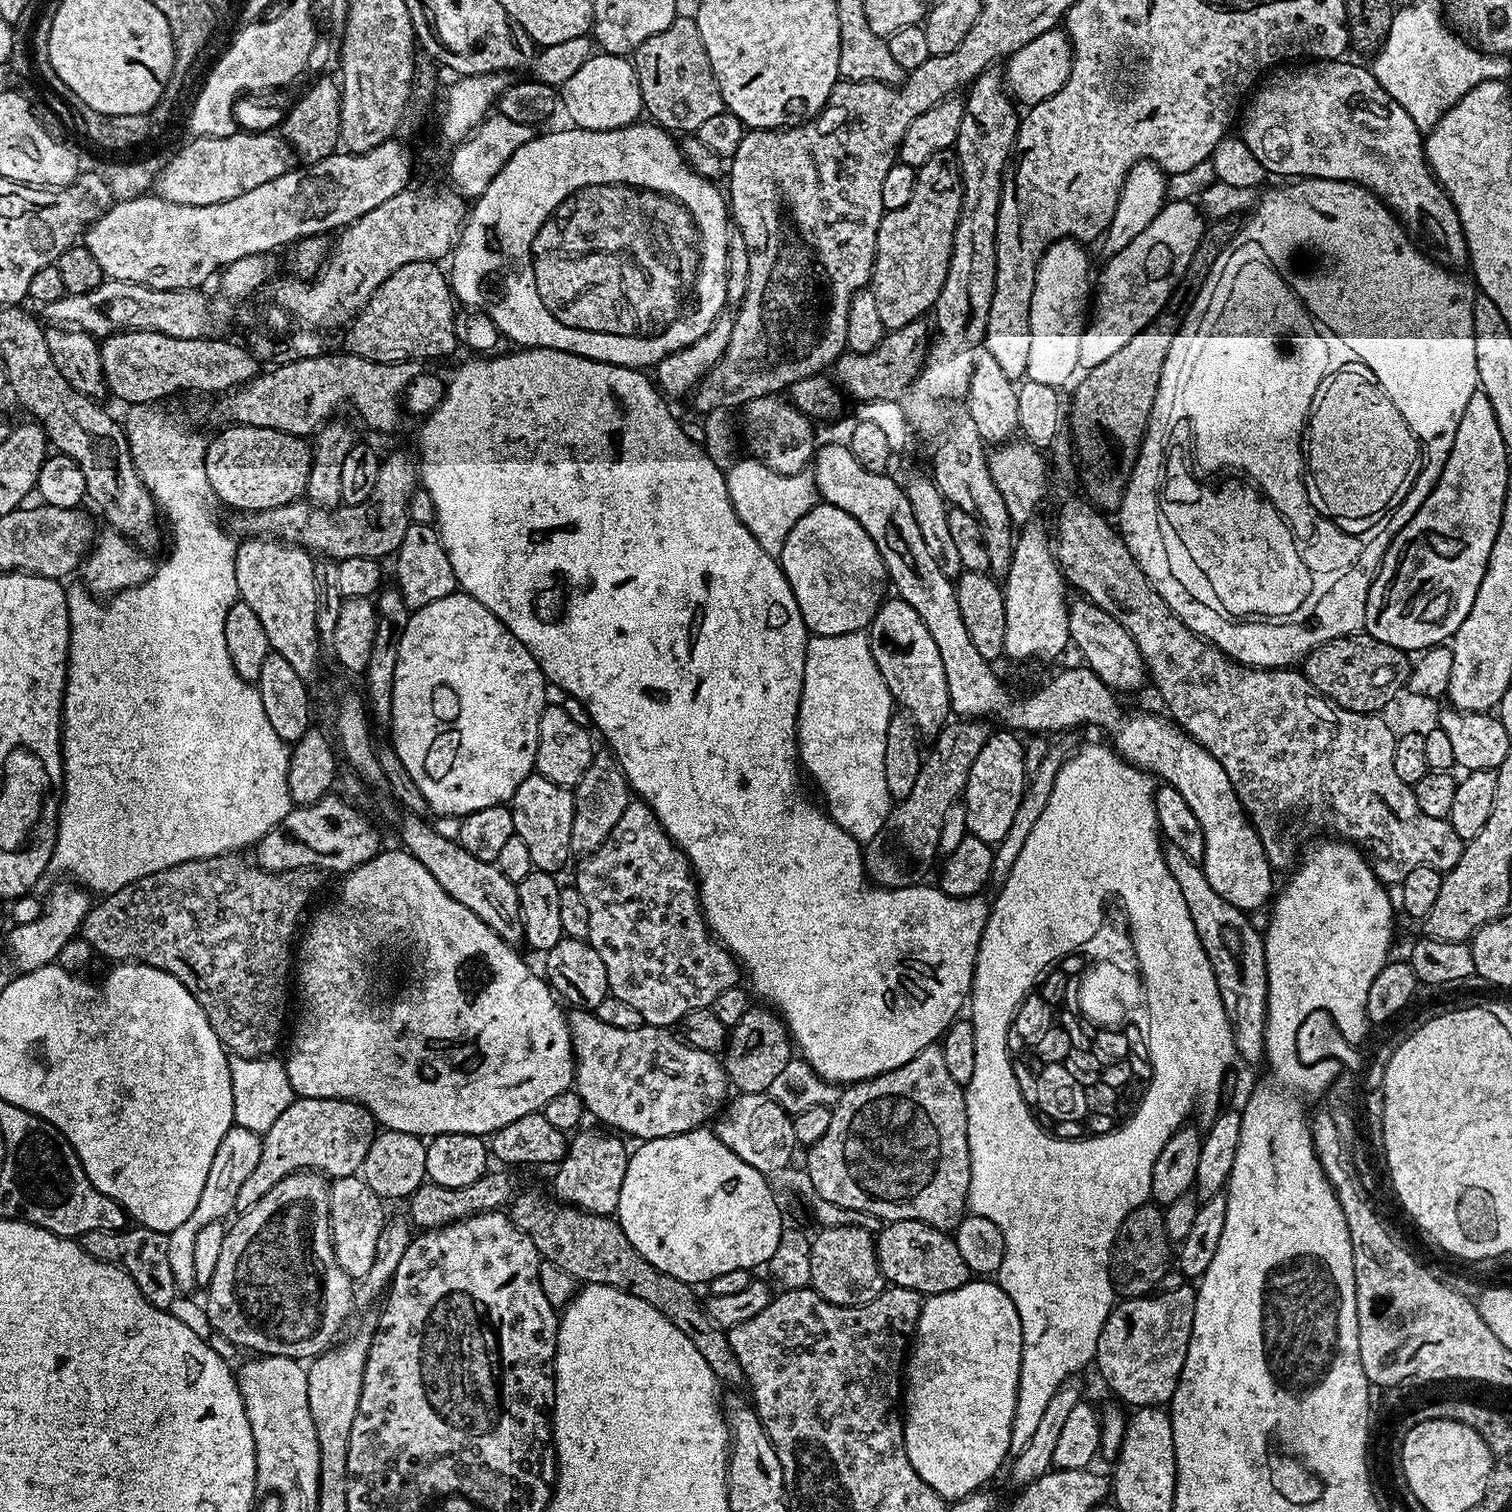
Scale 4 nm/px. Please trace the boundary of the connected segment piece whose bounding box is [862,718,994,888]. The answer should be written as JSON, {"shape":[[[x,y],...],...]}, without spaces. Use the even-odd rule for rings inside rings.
{"shape":[[[956,718],[948,723],[936,734],[933,743],[934,746],[928,755],[925,755],[920,769],[918,770],[918,779],[914,782],[914,790],[906,794],[906,798],[899,801],[887,813],[888,816],[880,824],[880,829],[869,838],[868,844],[863,845],[864,871],[868,874],[868,879],[873,884],[882,888],[909,888],[915,884],[923,884],[929,878],[928,871],[936,858],[942,832],[946,824],[946,818],[956,801],[959,801],[964,791],[966,782],[969,780],[970,767],[974,764],[978,753],[994,731],[993,725],[983,718]]]}

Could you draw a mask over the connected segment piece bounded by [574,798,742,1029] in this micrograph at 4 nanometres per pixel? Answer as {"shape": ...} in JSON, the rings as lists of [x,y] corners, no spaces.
{"shape":[[[636,798],[628,803],[626,810],[622,810],[622,818],[618,818],[618,826],[602,842],[602,846],[591,856],[579,861],[580,869],[576,872],[574,887],[578,894],[582,894],[582,899],[586,902],[590,910],[590,934],[587,941],[598,950],[598,958],[602,958],[602,963],[606,965],[606,978],[608,979],[608,991],[611,995],[622,998],[629,1006],[634,1006],[638,1014],[642,1014],[645,1025],[654,1028],[671,1029],[679,1025],[684,1016],[700,1008],[711,1008],[713,1002],[726,990],[737,987],[739,976],[742,976],[738,961],[711,932],[708,931],[708,924],[704,921],[704,910],[700,906],[700,894],[695,875],[688,859],[684,857],[684,852],[676,843],[664,832],[664,828],[658,822],[658,818],[652,813],[651,808],[643,800]]]}

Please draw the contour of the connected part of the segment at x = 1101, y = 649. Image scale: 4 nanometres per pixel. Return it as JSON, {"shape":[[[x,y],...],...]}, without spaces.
{"shape":[[[1076,598],[1068,606],[1068,638],[1071,647],[1080,651],[1083,663],[1106,687],[1111,688],[1113,693],[1132,692],[1146,684],[1146,669],[1144,659],[1130,634],[1106,610],[1092,603],[1087,598]]]}

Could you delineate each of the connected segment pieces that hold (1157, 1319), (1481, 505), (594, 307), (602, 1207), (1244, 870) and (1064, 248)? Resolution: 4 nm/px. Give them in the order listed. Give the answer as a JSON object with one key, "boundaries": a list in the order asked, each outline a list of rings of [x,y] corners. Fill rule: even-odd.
{"boundaries":[[[[1188,1282],[1180,1283],[1184,1284],[1169,1292],[1121,1299],[1102,1326],[1094,1368],[1112,1387],[1113,1394],[1132,1404],[1133,1409],[1167,1405],[1176,1393],[1196,1309],[1196,1288]]],[[[1477,390],[1470,402],[1466,402],[1466,414],[1462,414],[1462,422],[1458,422],[1454,446],[1434,490],[1430,490],[1426,502],[1416,508],[1414,516],[1402,526],[1384,552],[1384,560],[1376,569],[1366,598],[1363,631],[1378,638],[1378,642],[1386,642],[1409,654],[1420,654],[1451,641],[1466,614],[1470,614],[1474,594],[1478,594],[1478,586],[1482,586],[1482,578],[1488,569],[1490,550],[1502,522],[1506,482],[1510,478],[1508,459],[1510,453],[1498,430],[1490,400],[1484,392]]],[[[635,122],[627,125],[625,128],[612,130],[590,130],[575,126],[568,126],[565,132],[548,132],[545,136],[536,134],[532,140],[526,142],[525,145],[518,147],[512,157],[502,166],[499,174],[492,179],[490,186],[486,186],[486,190],[482,195],[475,197],[472,213],[467,213],[463,222],[463,231],[460,233],[459,244],[456,245],[450,256],[452,262],[452,270],[450,269],[450,283],[452,295],[461,305],[467,306],[472,310],[479,310],[487,313],[489,318],[497,327],[499,335],[506,338],[509,336],[513,340],[513,345],[519,346],[521,349],[530,348],[553,348],[554,350],[562,350],[563,352],[572,352],[575,356],[584,356],[588,360],[594,360],[601,364],[620,364],[623,368],[635,368],[637,370],[648,370],[657,364],[662,358],[666,358],[670,354],[674,354],[678,350],[682,350],[686,346],[690,346],[694,342],[698,342],[698,338],[702,338],[702,334],[706,334],[706,330],[710,330],[710,326],[716,320],[717,315],[723,313],[726,308],[726,297],[728,294],[728,237],[730,235],[730,208],[726,203],[726,196],[723,191],[716,189],[717,185],[713,181],[702,178],[687,163],[680,150],[680,145],[674,139],[673,133],[668,129],[660,127],[655,122]]],[[[586,1128],[571,1137],[568,1153],[559,1161],[557,1168],[560,1169],[552,1180],[552,1188],[556,1191],[554,1196],[557,1201],[573,1205],[583,1212],[612,1216],[618,1206],[618,1194],[622,1194],[630,1148],[623,1144],[624,1140],[619,1135],[611,1131],[595,1132],[592,1128]]],[[[1148,712],[1130,713],[1116,728],[1115,751],[1128,763],[1174,786],[1174,790],[1186,798],[1202,826],[1202,838],[1206,838],[1202,867],[1206,882],[1214,886],[1216,893],[1222,894],[1230,906],[1245,914],[1264,908],[1274,896],[1274,869],[1222,762],[1218,762],[1214,754],[1205,750],[1179,724],[1161,716],[1151,716]]],[[[1055,240],[1041,256],[1034,278],[1034,294],[1028,311],[1030,359],[1026,361],[1026,376],[1057,390],[1063,389],[1063,384],[1072,375],[1075,377],[1080,368],[1078,346],[1090,308],[1087,255],[1085,245],[1075,240]]]]}

